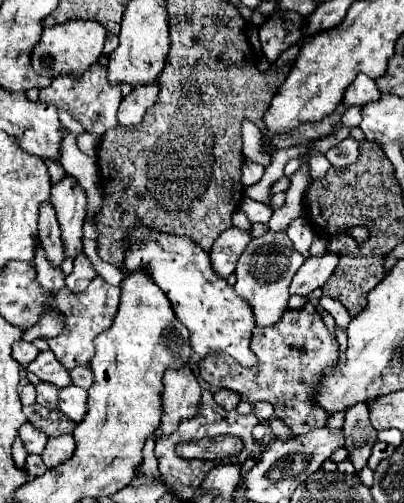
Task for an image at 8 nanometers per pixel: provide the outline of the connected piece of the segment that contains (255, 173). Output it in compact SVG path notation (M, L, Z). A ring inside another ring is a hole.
M246 160L244 162L244 168L242 168L242 178L240 178L242 188L246 190L246 188L254 186L262 178L262 174L264 174L264 166L262 164L256 164L256 162Z

